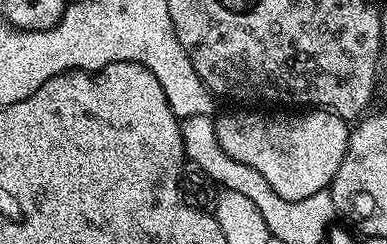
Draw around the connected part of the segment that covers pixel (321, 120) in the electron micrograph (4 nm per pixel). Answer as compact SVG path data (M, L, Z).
M243 107L240 113L220 112L214 118L217 143L225 155L237 159L237 163L245 163L245 167L253 167L265 178L265 183L281 195L281 199L300 201L309 199L309 195L317 195L317 191L327 189L337 175L337 167L341 167L341 159L347 150L349 136L348 122L327 109L312 109L306 111L271 111L275 113L250 113L250 108Z

